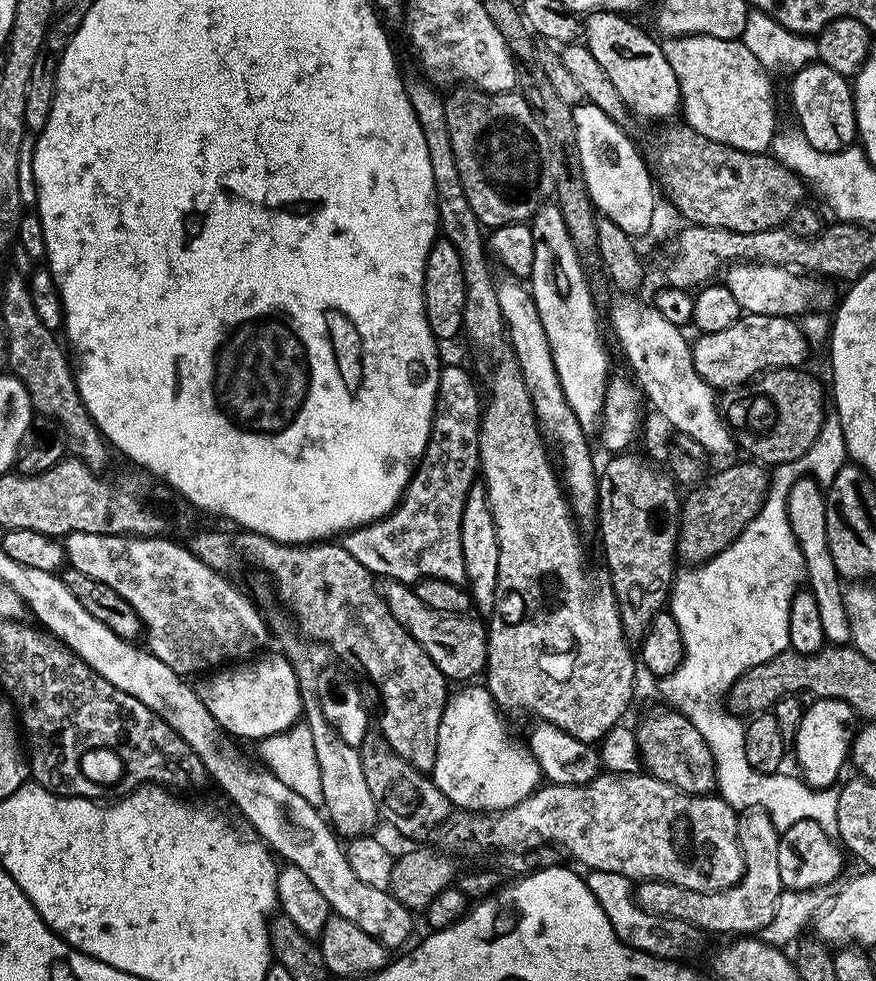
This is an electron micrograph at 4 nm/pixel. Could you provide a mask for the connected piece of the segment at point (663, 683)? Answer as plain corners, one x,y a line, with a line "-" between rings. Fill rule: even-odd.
829,415
822,422
822,430
818,438
814,438
814,446
806,450
801,460
792,460
788,464
777,464
771,469
768,481
768,501
758,510
758,514
738,534
738,538
726,550
722,550
714,558
705,560
703,564
689,567
675,577
670,589
670,611
674,622
678,622
678,630
682,632
684,657
682,662
668,676
659,677
660,692
669,709
683,714
690,722
694,722
694,730
706,738
706,746
710,746
710,754
716,763
716,792
724,801
737,810
761,808
770,814
777,831
784,831
798,821
814,821
836,835
838,814
838,791
831,788
812,788
804,783
799,775
762,774
746,762
744,749
744,728
728,728
733,717
726,709
728,691
734,686
736,679
746,670
774,658
778,654
789,651
790,644
790,610
793,596
796,595
805,579
804,559
802,550
794,538
794,530
790,530
788,517
788,495
796,480
811,475
822,486
831,484
834,474
848,460
846,438
842,434
842,422

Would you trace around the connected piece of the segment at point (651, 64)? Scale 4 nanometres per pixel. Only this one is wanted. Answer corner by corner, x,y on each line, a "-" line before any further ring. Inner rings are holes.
594,12
587,20
582,28
583,39
598,66
602,66
610,82
614,82
614,90
622,94
622,102
629,113
633,117
641,116
644,120
659,122
675,117
672,115
681,111
679,84
663,53
661,41
643,32
638,25
631,24
628,21
631,19
619,12

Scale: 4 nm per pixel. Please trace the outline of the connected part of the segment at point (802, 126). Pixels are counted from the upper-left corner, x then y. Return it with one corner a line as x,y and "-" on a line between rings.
819,62
795,69
792,80
792,108
796,111
795,123
800,133
823,152
841,152
857,143
856,111
852,101
852,84
849,77
830,70
830,66

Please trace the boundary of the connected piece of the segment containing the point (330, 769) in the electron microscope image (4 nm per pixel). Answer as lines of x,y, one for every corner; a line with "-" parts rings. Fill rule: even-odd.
296,636
285,638
282,652
292,664
295,677
298,678
301,711
304,722
311,731
315,760
319,768
321,803
326,819
332,825
336,835
341,838
367,836
373,831
372,827
376,822
378,823
378,810
364,777
360,751
342,740
335,725
327,720
320,706
318,678
325,665
329,663
329,649
319,642

